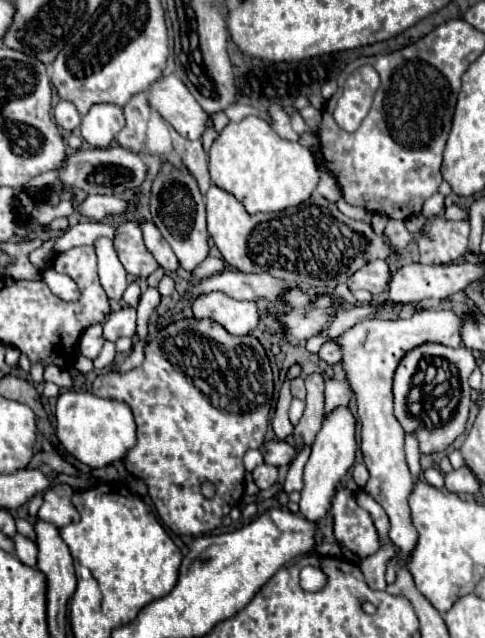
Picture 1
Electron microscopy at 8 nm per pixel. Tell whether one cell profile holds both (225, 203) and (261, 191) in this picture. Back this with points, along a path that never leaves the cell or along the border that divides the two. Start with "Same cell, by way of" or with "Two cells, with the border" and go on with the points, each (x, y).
Two cells, with the border (212, 184), (232, 193), (245, 206), (247, 213), (250, 214), (283, 211), (283, 209), (303, 203), (303, 201), (309, 199), (316, 192)

